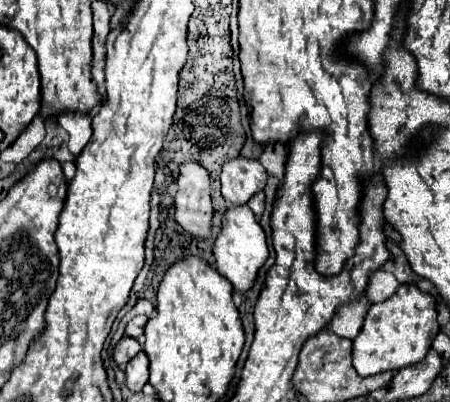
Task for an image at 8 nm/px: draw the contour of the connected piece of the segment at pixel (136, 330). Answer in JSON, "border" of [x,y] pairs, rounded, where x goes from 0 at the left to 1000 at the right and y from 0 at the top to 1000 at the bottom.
{"border":[[[322,784],[296,789],[296,794],[282,803],[282,813],[278,813],[278,833],[291,833],[296,843],[309,843],[309,838],[318,833],[318,808],[322,808],[322,799],[327,799]]]}

